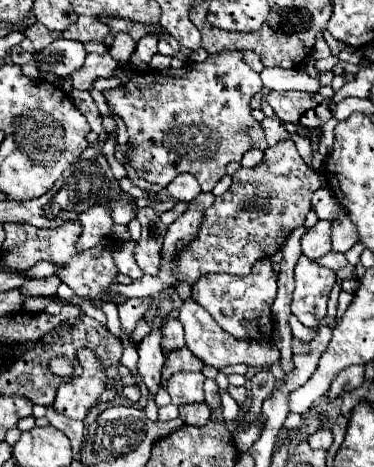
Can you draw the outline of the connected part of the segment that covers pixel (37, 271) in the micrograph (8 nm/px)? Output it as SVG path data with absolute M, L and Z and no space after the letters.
M40 261L40 263L36 263L34 267L30 267L30 269L26 271L26 275L28 275L28 277L48 277L48 275L54 275L56 271L58 271L56 265L50 265L50 263L46 263L46 261Z

